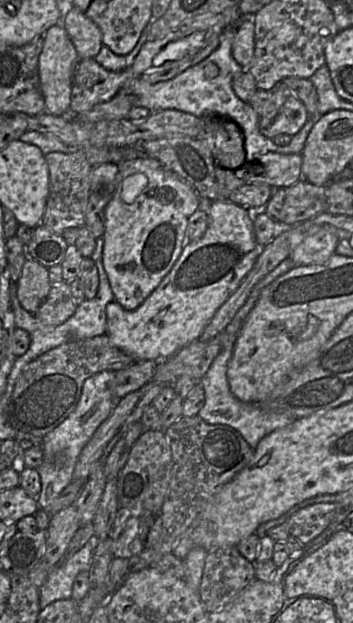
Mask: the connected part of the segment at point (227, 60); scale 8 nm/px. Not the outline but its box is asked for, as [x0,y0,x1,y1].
[121,25,318,153]

